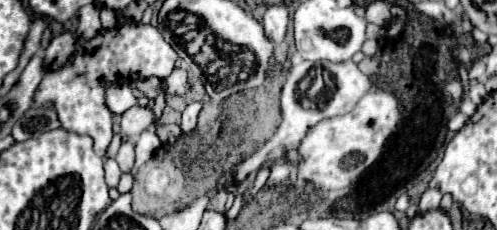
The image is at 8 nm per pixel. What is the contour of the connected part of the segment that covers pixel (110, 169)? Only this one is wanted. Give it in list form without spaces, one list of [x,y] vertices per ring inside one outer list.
[[[105,158],[105,180],[107,180],[107,186],[117,186],[119,184],[119,176],[121,176],[121,170],[117,166],[115,160],[111,158]]]

